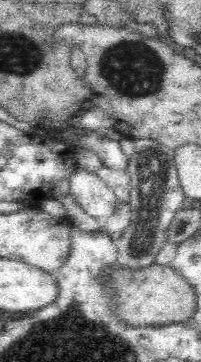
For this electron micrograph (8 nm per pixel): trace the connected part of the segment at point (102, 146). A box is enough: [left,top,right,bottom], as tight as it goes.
[78,132,130,172]

